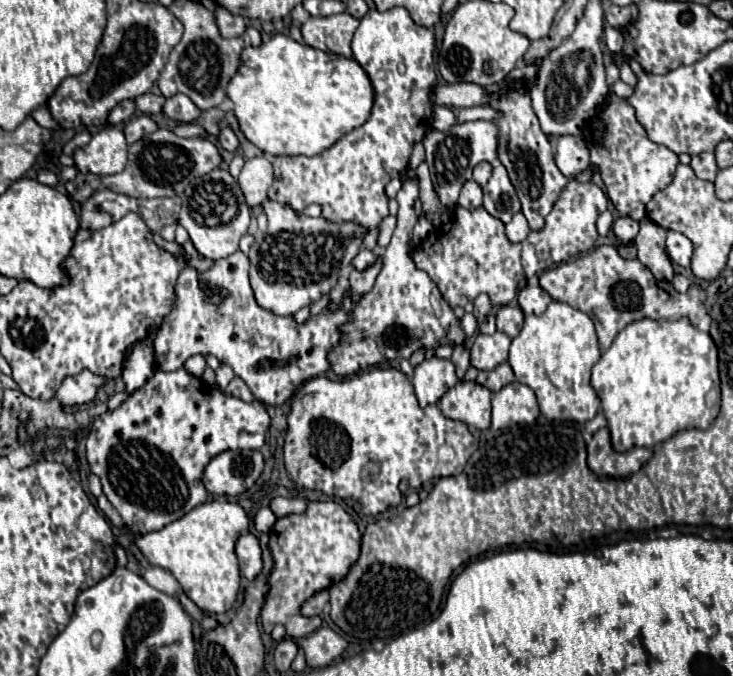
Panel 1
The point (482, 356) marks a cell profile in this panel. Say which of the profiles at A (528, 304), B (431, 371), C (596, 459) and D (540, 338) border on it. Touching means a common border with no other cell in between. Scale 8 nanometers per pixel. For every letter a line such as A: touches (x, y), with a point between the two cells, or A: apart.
A: apart
B: apart
C: apart
D: touches (509, 349)

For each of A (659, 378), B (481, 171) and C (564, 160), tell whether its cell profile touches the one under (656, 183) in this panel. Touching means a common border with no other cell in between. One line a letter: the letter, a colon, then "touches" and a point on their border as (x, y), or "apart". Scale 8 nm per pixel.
A: apart
B: apart
C: touches (589, 153)

